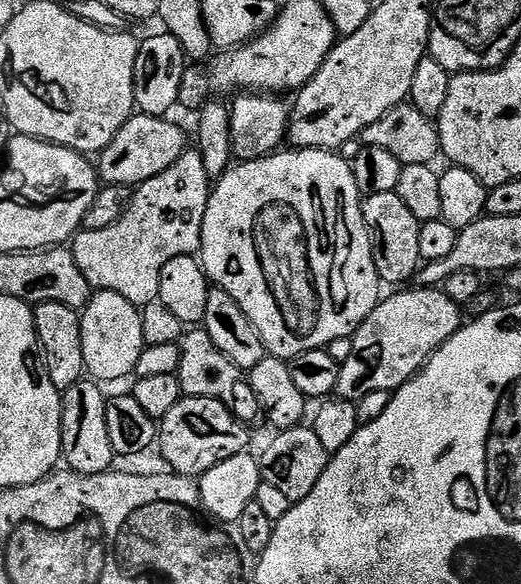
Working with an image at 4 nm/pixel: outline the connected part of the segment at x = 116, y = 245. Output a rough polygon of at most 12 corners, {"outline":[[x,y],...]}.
{"outline":[[205,157],[136,185],[71,251],[96,291],[154,303],[163,266],[200,253]]}

